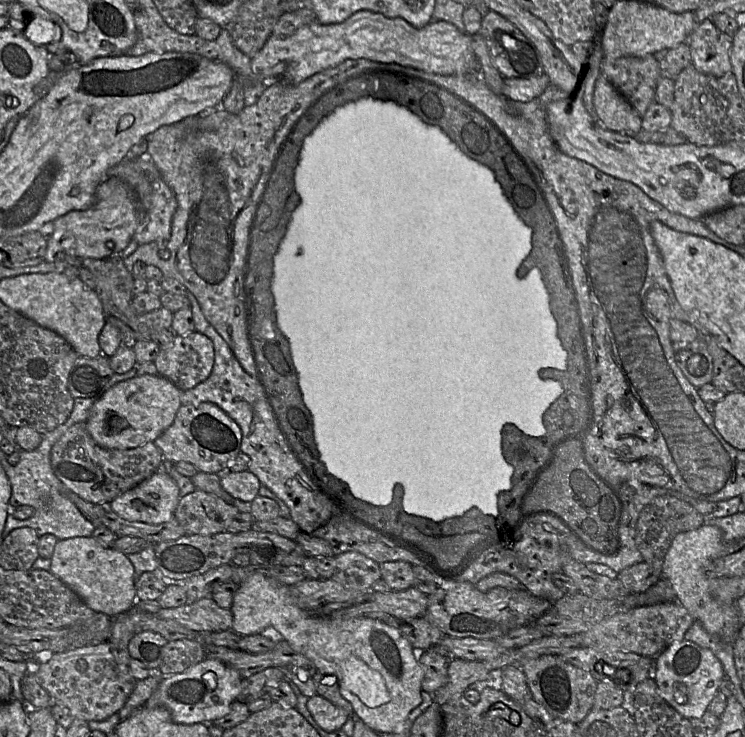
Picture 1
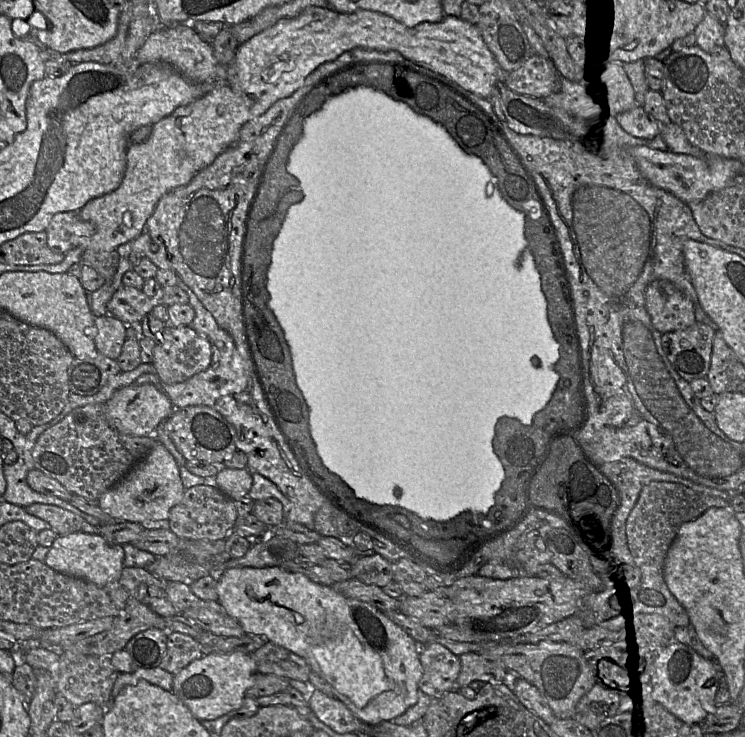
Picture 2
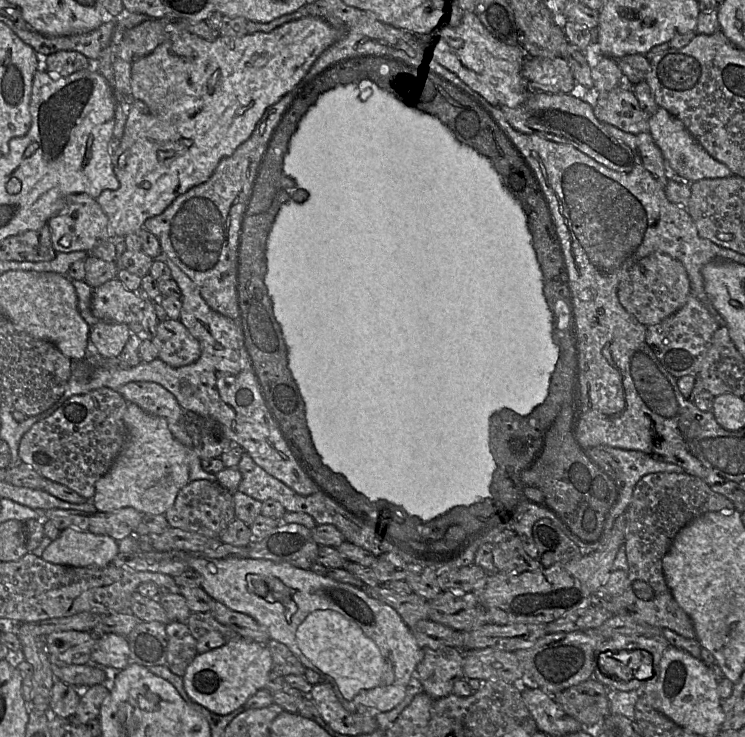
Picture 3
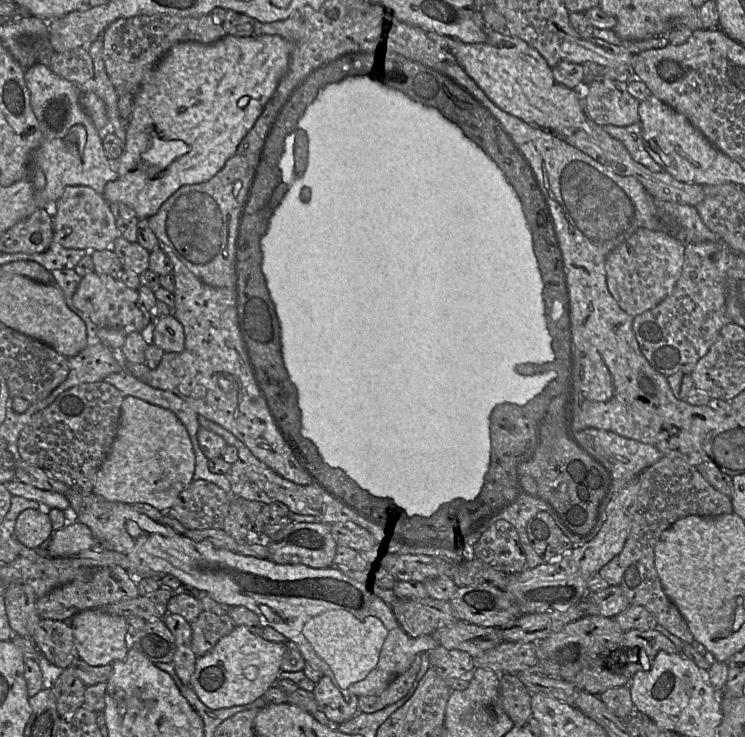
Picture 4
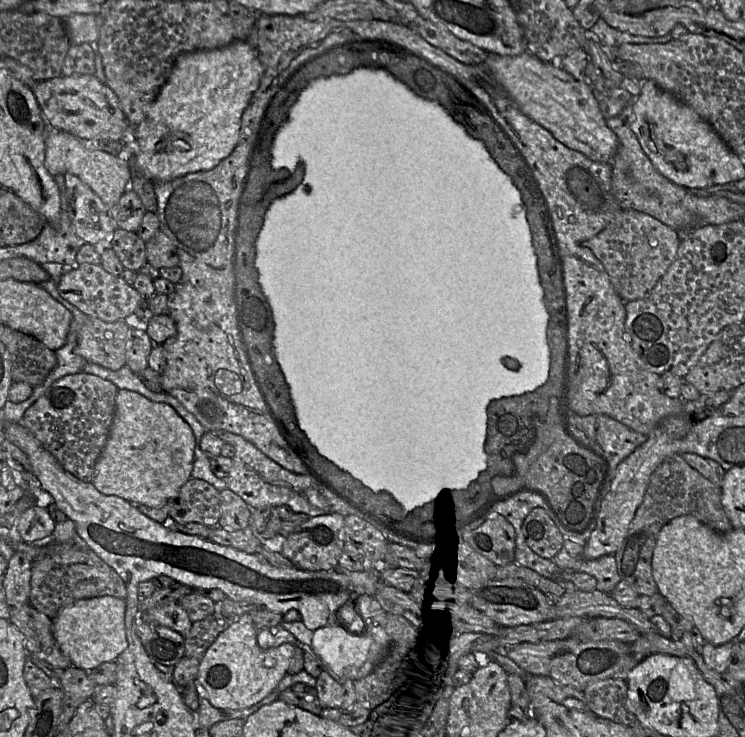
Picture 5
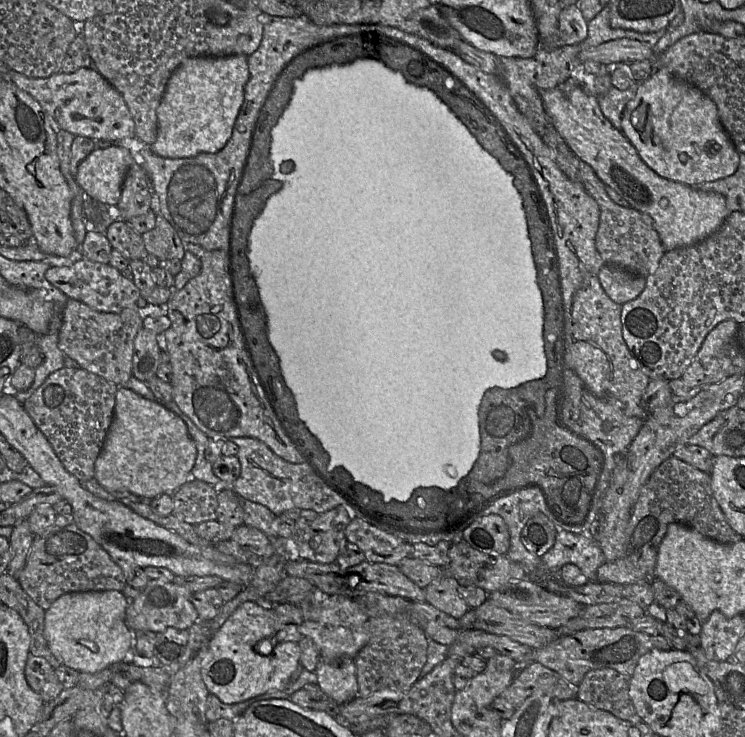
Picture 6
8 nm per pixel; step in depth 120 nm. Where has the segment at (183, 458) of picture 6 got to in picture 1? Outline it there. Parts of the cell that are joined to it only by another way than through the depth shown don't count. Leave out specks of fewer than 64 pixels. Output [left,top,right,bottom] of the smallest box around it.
[110,470,180,524]

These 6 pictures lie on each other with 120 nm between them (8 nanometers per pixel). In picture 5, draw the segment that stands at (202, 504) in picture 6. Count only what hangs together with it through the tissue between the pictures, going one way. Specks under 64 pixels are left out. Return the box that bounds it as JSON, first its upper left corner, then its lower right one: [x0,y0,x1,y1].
[169,478,221,527]

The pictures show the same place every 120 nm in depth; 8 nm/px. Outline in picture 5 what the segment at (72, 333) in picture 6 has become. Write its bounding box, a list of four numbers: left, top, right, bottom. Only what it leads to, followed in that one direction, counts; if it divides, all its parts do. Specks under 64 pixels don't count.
[77,317,131,370]

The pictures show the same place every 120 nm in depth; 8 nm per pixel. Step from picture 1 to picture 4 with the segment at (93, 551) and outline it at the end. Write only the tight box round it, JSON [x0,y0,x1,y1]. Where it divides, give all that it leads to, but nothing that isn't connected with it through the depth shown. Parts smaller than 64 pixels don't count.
[47,518,98,558]

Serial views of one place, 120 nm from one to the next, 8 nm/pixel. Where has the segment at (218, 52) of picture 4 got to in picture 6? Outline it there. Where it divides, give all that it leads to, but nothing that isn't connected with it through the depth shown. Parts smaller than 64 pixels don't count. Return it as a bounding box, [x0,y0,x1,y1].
[150,54,249,158]

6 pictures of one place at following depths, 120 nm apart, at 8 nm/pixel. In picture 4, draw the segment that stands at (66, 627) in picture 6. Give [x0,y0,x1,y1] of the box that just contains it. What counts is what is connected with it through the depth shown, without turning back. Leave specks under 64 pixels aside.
[69,609,130,666]

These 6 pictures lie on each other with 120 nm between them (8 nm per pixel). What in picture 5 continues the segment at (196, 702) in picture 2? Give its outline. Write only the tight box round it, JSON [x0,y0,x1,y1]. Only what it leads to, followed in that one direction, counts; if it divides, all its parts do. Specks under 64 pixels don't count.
[196,613,295,710]

